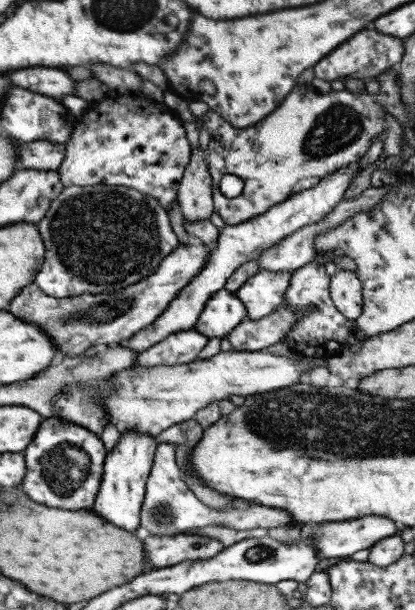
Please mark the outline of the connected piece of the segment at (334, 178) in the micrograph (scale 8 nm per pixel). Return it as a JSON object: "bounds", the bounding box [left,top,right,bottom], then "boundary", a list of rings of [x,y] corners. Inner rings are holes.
{"bounds":[120,162,362,353],"boundary":[[[353,162],[350,166],[345,166],[327,177],[324,177],[316,186],[304,190],[280,205],[273,206],[259,217],[252,217],[243,223],[237,225],[224,225],[221,235],[217,238],[218,246],[210,250],[207,264],[203,269],[188,283],[178,296],[170,302],[168,308],[155,321],[140,330],[132,339],[121,342],[120,345],[128,347],[141,353],[148,350],[151,346],[168,338],[170,334],[178,334],[192,330],[200,318],[206,303],[213,297],[215,292],[225,288],[226,281],[234,271],[245,262],[256,261],[257,258],[271,246],[286,238],[296,230],[302,229],[304,225],[308,226],[324,218],[326,214],[331,213],[336,205],[344,201],[344,195],[352,179],[362,170],[360,162]]]}

